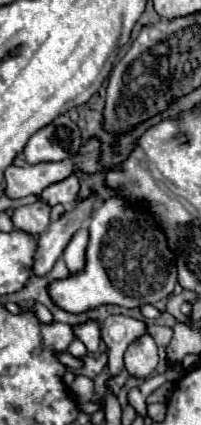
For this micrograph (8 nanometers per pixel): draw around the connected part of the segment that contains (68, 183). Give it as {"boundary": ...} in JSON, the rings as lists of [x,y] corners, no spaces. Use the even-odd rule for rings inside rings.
{"boundary":[[[70,175],[58,183],[52,183],[50,187],[46,187],[42,191],[42,199],[50,205],[56,205],[56,203],[72,203],[76,199],[80,191],[80,179],[76,175]]]}

